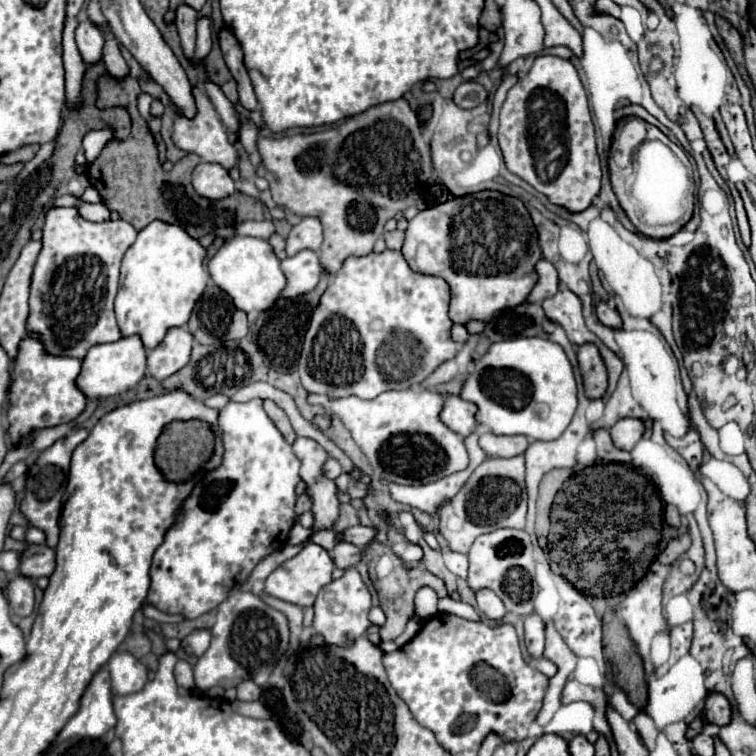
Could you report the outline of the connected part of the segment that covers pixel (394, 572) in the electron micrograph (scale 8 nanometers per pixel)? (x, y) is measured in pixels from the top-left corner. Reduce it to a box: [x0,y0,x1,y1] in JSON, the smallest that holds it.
[365,541,447,641]

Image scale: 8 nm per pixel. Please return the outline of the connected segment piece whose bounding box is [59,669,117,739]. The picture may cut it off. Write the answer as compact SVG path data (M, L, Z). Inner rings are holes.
M101 669L89 683L81 699L79 711L75 713L75 717L69 719L69 723L63 727L59 737L63 739L71 739L71 737L99 739L111 727L115 727L115 723L117 723L117 717L113 713L111 679L109 679L107 669Z

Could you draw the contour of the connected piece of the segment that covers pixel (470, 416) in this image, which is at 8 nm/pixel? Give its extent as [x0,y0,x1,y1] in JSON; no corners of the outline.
[439,395,475,437]

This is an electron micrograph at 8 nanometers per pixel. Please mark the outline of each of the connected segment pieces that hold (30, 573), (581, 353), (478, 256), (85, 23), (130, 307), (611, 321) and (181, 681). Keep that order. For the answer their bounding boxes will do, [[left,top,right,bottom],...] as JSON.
[[19,545,55,579],[577,343,607,399],[401,191,541,325],[75,19,105,63],[115,221,209,349],[595,303,621,329],[175,661,193,689]]

